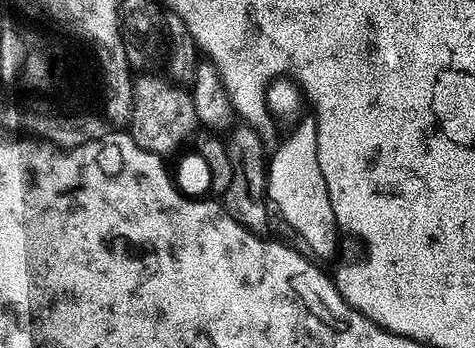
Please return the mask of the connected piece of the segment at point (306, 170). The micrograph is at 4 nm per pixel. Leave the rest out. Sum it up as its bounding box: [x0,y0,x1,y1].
[268,116,338,257]

